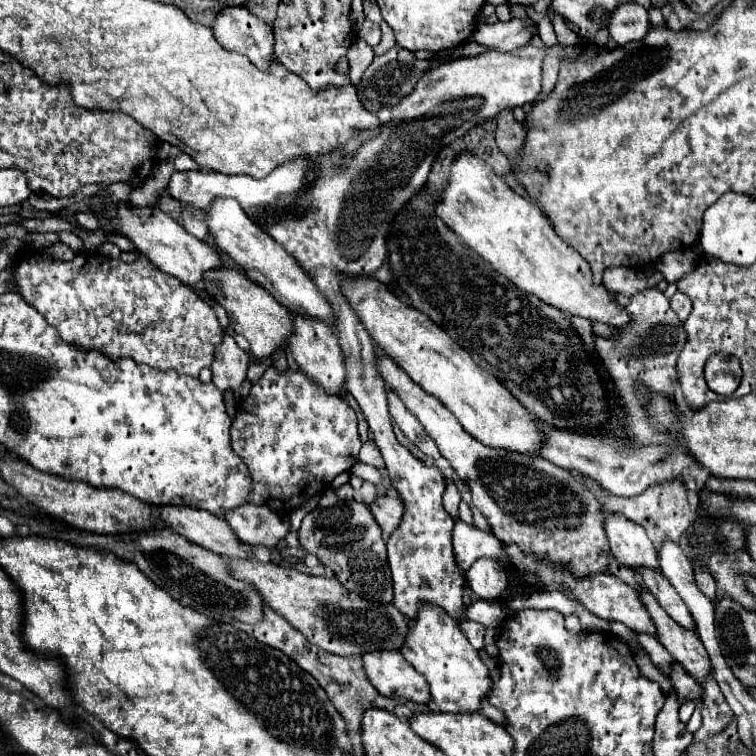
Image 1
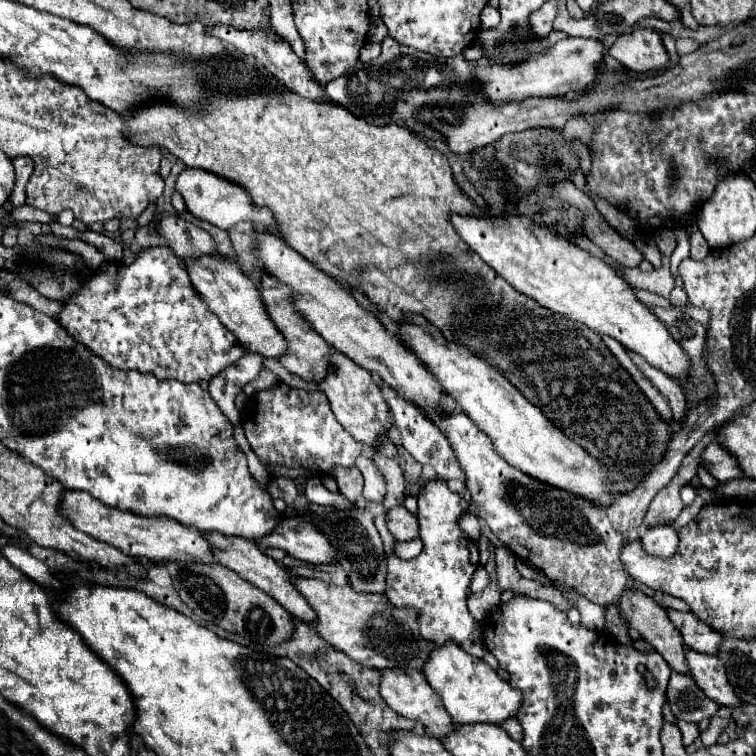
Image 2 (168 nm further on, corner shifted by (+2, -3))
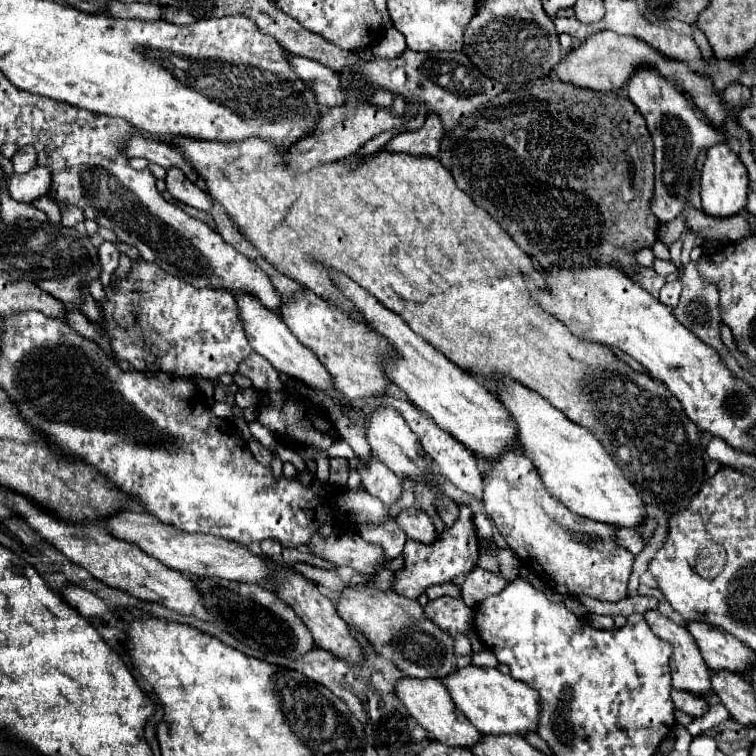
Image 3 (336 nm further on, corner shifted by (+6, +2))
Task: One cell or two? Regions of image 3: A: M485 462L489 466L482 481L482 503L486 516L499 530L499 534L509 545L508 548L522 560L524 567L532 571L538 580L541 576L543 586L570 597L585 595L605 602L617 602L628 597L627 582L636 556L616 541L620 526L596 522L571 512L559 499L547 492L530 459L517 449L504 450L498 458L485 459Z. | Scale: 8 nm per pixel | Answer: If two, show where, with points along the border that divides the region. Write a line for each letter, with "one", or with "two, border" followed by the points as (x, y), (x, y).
A: one

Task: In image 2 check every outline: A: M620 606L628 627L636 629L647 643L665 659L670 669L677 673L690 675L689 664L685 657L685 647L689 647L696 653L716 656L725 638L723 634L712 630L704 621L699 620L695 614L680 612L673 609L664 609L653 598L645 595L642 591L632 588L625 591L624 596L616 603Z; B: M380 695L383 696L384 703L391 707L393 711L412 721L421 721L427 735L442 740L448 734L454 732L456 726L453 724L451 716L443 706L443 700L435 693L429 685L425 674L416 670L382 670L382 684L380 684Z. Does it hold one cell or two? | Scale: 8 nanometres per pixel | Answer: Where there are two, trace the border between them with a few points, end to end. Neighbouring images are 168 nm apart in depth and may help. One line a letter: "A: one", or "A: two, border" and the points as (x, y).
A: two, border (666, 609), (668, 618), (680, 633), (682, 641), (686, 646)
B: one

